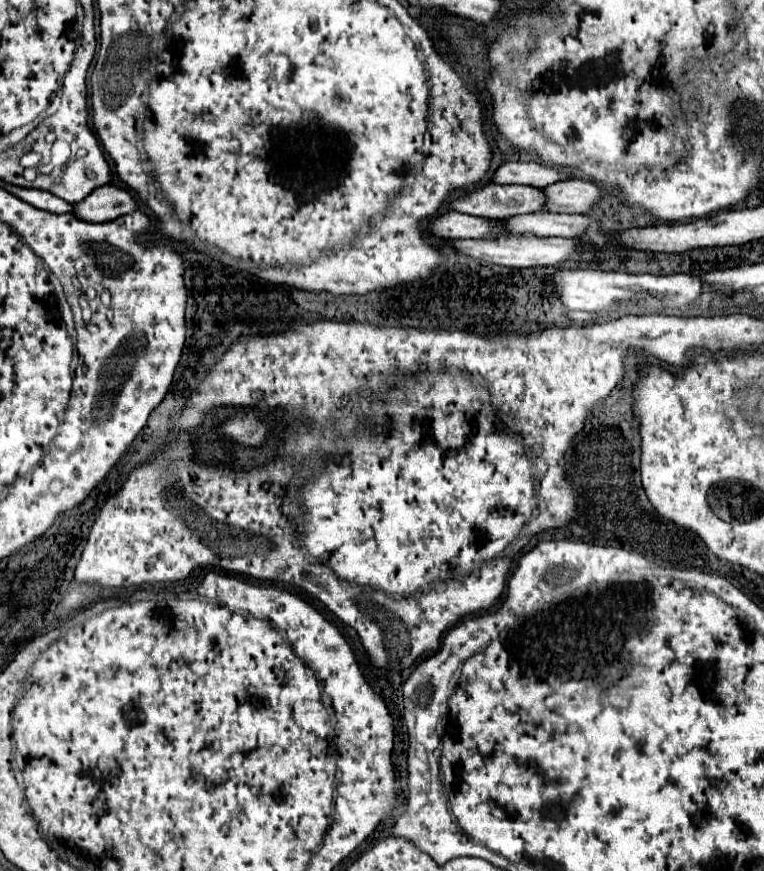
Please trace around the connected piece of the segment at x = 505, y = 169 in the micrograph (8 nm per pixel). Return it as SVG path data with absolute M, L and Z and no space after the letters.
M503 163L491 177L491 183L521 183L531 187L547 187L551 183L557 183L561 179L567 179L563 171L555 167L547 167L543 163Z

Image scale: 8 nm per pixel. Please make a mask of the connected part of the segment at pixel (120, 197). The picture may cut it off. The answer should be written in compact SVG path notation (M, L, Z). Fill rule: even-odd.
M103 185L83 199L83 203L75 203L75 215L83 221L103 223L133 213L137 207L137 199L127 189Z

